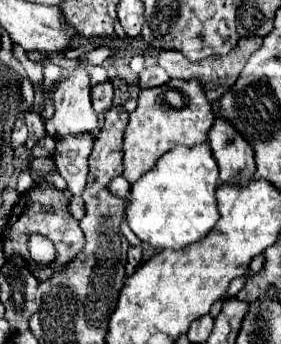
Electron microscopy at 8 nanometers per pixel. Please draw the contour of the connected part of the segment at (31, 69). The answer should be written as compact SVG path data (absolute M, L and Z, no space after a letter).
M24 56L24 60L20 60L22 64L24 64L24 72L26 72L26 78L36 86L36 84L40 84L42 82L42 78L44 78L44 66L42 64L38 64L38 62L32 62L32 60L28 60L26 56Z

